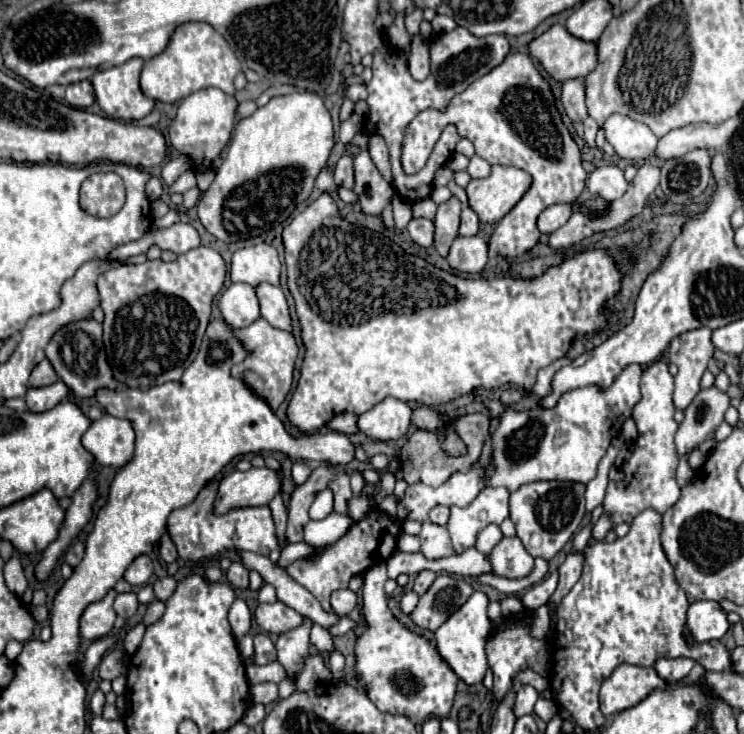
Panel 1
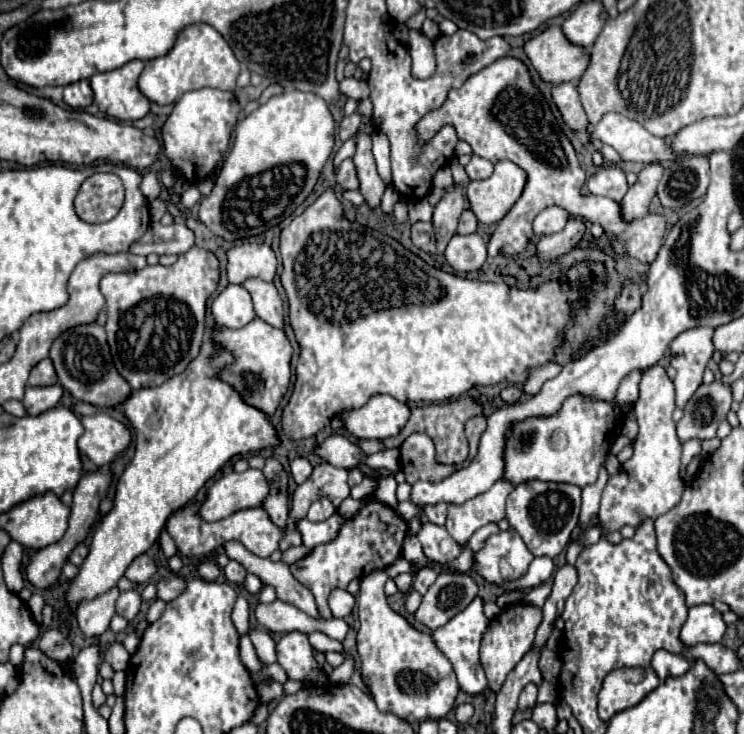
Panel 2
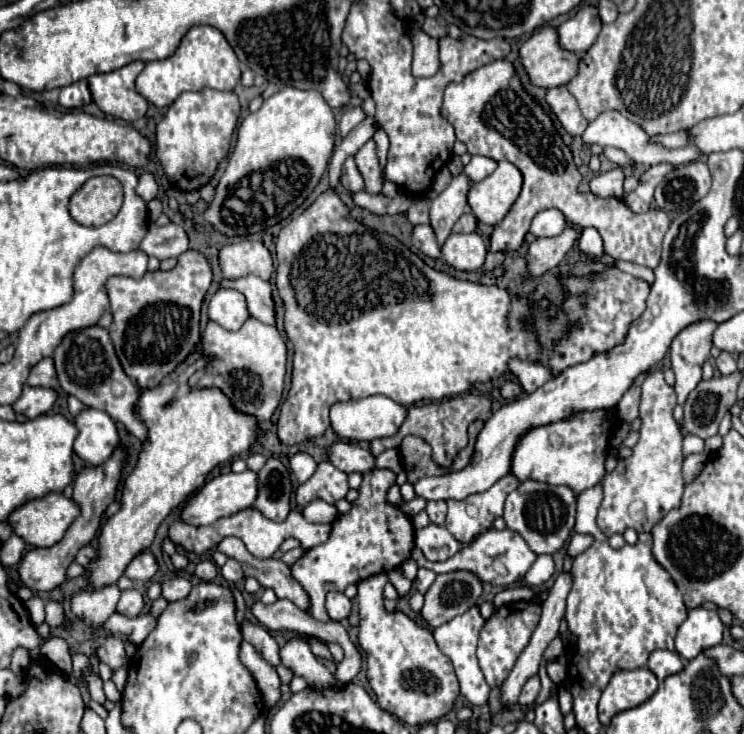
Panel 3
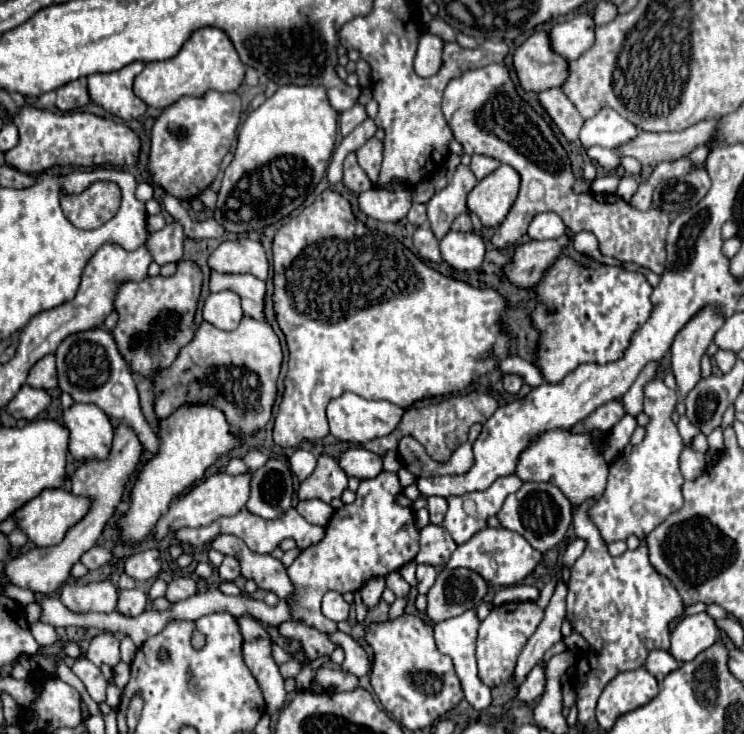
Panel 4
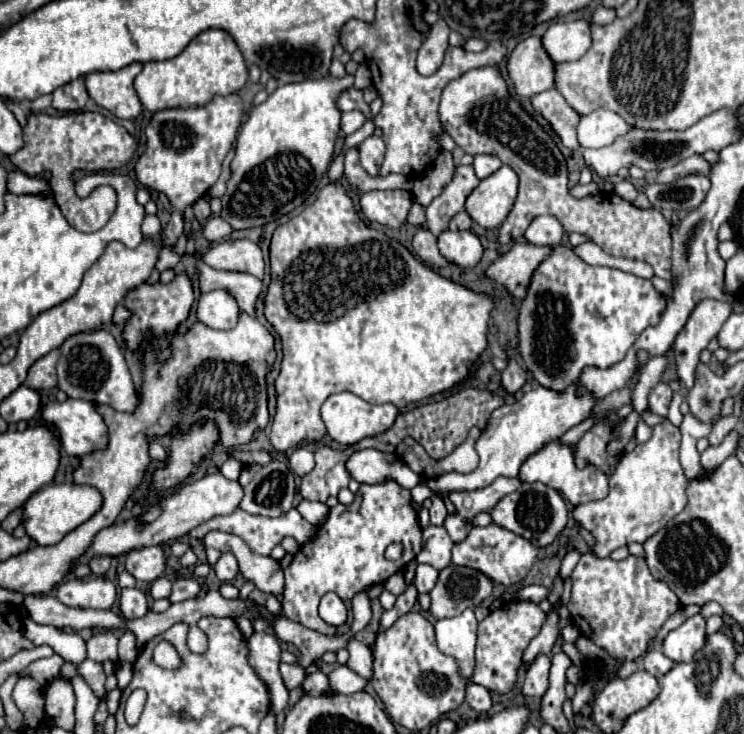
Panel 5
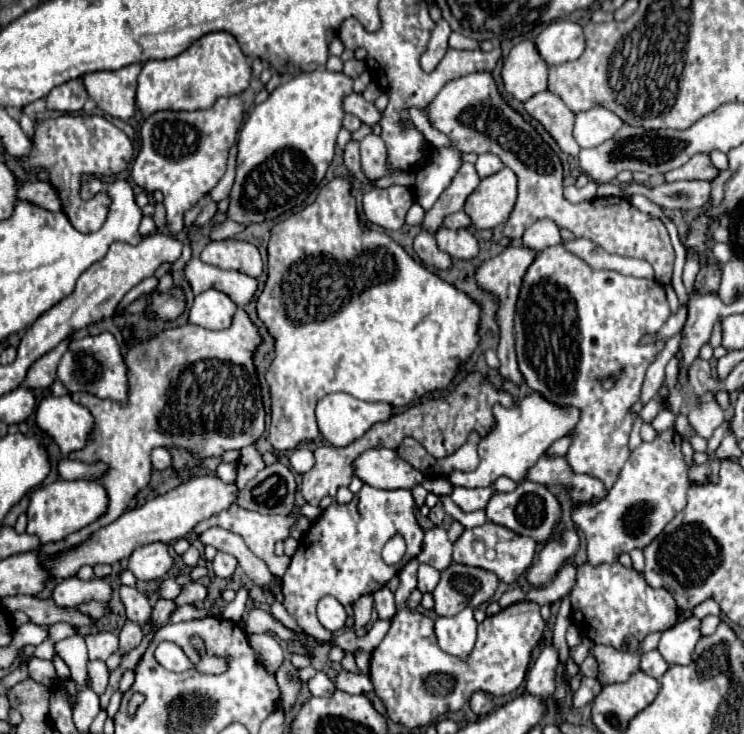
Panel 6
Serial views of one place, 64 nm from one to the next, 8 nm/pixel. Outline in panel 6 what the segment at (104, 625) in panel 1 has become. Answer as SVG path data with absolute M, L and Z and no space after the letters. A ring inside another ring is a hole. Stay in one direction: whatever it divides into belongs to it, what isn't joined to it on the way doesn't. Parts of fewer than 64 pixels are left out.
M78 576L60 580L54 590L54 602L58 606L72 608L74 604L82 604L86 600L110 600L112 588L106 580L102 578L92 578L92 580L80 580Z

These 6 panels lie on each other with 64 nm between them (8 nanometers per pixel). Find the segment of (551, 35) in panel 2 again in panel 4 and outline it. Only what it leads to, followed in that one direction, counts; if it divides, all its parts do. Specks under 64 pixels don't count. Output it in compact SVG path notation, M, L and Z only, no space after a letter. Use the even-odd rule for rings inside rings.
M534 32L514 52L514 70L522 90L542 92L554 86L562 86L566 80L566 60L550 48L548 32Z

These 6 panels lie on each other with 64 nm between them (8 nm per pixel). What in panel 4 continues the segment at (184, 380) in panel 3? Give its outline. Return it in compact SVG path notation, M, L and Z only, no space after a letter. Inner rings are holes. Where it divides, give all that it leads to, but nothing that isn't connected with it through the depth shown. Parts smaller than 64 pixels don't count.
M182 406L174 416L156 422L160 428L160 452L146 462L132 488L132 504L126 516L120 520L120 538L126 544L138 544L148 538L160 516L174 498L186 492L196 480L204 476L204 470L222 454L240 444L240 436L232 436L226 418L216 408L206 406Z

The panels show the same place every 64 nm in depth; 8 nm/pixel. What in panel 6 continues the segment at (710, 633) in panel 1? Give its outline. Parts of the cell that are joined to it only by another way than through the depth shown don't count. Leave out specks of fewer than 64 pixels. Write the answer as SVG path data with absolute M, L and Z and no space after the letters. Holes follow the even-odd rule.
M686 618L664 630L658 642L658 652L668 664L690 664L696 642L700 640L700 620Z

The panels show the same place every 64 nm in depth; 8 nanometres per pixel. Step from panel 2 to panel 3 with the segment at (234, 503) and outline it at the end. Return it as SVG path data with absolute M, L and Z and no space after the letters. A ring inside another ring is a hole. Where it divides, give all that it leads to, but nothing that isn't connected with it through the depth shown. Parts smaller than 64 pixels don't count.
M246 470L242 474L234 474L234 472L220 474L220 476L212 478L210 482L206 482L202 488L198 488L188 498L188 502L178 512L178 518L192 526L214 524L216 520L220 520L224 516L232 516L244 508L250 508L254 502L254 496L256 496L256 486L258 486L258 474L252 470Z

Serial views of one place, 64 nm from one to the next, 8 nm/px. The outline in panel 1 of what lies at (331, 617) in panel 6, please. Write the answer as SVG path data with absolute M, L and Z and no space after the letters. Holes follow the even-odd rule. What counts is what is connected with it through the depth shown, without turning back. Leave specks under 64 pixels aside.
M336 590L336 592L332 592L330 602L332 602L334 614L338 614L338 616L348 616L348 614L356 608L358 598L356 598L356 594L354 594L352 590Z

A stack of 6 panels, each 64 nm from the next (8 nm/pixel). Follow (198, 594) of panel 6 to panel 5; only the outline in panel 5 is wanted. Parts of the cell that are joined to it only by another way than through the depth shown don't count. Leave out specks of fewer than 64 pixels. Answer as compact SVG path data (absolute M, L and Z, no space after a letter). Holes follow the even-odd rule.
M180 578L180 580L174 582L174 590L170 594L170 602L184 602L184 600L196 598L198 594L200 594L200 584L196 580Z

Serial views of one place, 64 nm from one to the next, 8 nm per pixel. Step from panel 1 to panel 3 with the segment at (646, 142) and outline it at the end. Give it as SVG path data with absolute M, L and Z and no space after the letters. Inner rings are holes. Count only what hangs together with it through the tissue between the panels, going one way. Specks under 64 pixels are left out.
M606 110L602 112L598 118L594 118L592 122L588 122L588 128L582 134L582 142L584 144L600 144L600 146L614 146L624 150L636 164L658 164L658 162L670 162L670 164L690 164L702 158L702 152L696 146L688 146L688 148L680 148L680 150L668 150L662 148L660 144L646 144L648 134L642 132L642 128L630 120L626 120L620 112L616 110Z

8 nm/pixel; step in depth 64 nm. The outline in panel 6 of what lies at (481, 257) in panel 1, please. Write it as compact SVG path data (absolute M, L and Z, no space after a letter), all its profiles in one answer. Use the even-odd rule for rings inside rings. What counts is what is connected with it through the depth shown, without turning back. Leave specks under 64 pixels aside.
M440 226L438 232L434 234L438 248L448 252L452 258L460 258L460 260L470 260L478 254L478 240L474 238L474 234L466 228L460 230L450 230Z

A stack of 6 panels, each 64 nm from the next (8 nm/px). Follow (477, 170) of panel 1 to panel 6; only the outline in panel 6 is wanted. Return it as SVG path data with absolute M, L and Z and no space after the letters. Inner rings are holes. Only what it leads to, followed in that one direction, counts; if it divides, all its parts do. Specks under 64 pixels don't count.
M480 154L478 156L478 162L476 162L476 170L478 170L478 176L480 178L486 178L486 176L492 176L496 172L500 172L504 168L502 160L494 154Z

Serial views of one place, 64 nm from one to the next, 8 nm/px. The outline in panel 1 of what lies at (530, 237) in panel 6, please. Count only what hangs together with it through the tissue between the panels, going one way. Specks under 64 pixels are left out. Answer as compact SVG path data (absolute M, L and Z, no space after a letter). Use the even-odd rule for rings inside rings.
M570 204L550 206L538 216L538 222L536 222L538 230L542 234L552 234L552 232L556 232L560 226L564 226L568 222L570 214L572 214L572 206Z

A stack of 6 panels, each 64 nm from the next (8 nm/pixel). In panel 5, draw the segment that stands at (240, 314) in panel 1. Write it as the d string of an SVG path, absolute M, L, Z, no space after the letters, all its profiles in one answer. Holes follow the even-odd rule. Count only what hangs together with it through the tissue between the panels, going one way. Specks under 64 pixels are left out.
M214 290L208 294L200 294L198 298L196 318L208 328L230 330L238 322L238 314L240 314L240 308L228 292Z

